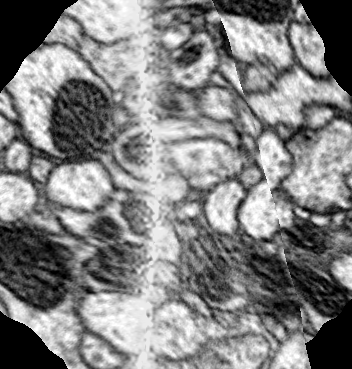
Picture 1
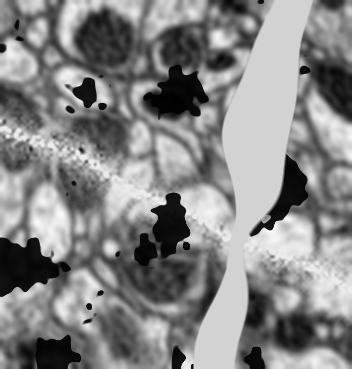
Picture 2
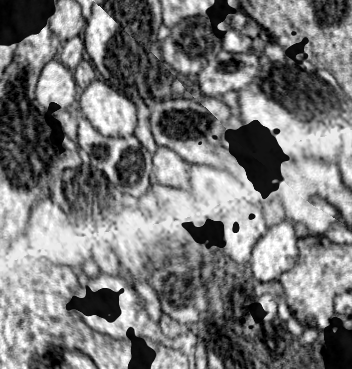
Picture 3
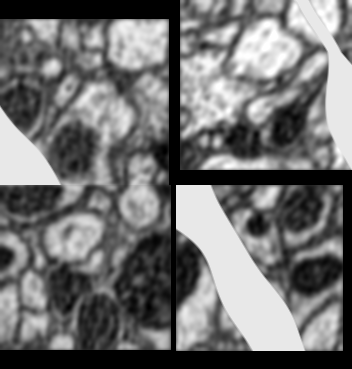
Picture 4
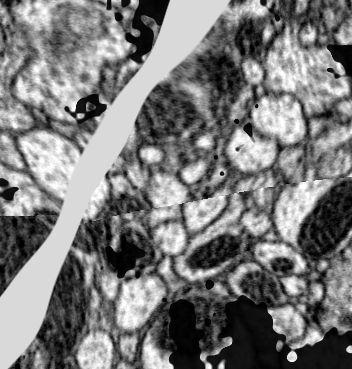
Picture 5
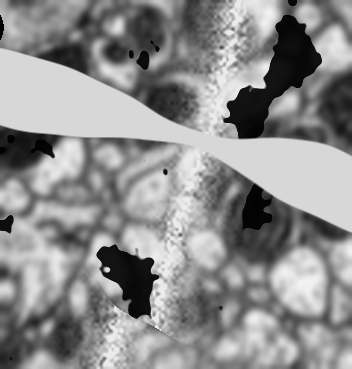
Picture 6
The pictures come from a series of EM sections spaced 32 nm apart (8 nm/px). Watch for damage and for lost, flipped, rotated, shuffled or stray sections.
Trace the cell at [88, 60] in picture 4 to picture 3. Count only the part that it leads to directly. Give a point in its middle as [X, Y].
[107, 262]

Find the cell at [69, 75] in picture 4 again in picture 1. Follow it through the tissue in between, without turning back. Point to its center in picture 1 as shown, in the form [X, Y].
[193, 300]

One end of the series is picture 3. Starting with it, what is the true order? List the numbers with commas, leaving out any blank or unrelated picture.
3, 1, 6, 5, 2, 4

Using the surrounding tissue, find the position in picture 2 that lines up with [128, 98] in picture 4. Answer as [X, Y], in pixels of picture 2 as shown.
[58, 288]

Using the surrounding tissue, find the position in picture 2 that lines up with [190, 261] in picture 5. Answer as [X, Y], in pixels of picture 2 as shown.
[143, 106]

